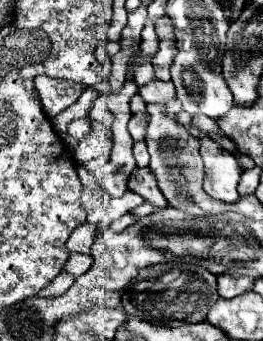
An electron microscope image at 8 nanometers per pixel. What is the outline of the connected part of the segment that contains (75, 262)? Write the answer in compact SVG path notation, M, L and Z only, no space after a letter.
M70 254L64 270L74 274L74 276L80 276L80 274L88 272L90 266L92 266L92 256L90 254Z

